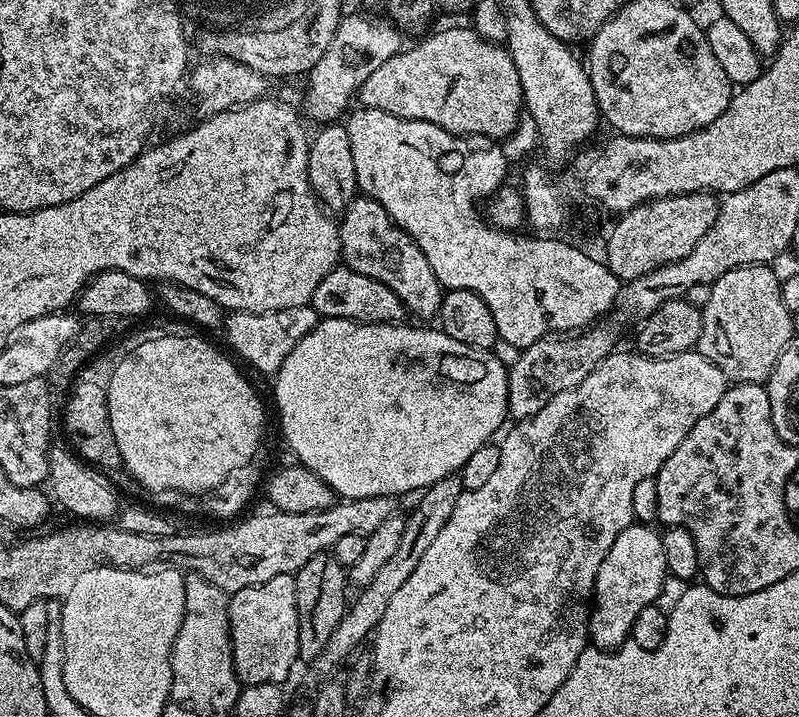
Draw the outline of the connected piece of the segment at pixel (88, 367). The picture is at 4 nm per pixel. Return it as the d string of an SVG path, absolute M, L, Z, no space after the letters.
M101 351L92 357L79 372L76 381L72 383L72 391L66 397L64 408L64 432L68 435L67 443L71 451L75 452L81 460L101 469L121 467L118 442L114 438L114 430L110 426L108 413L108 391L110 378L114 378L117 353Z

